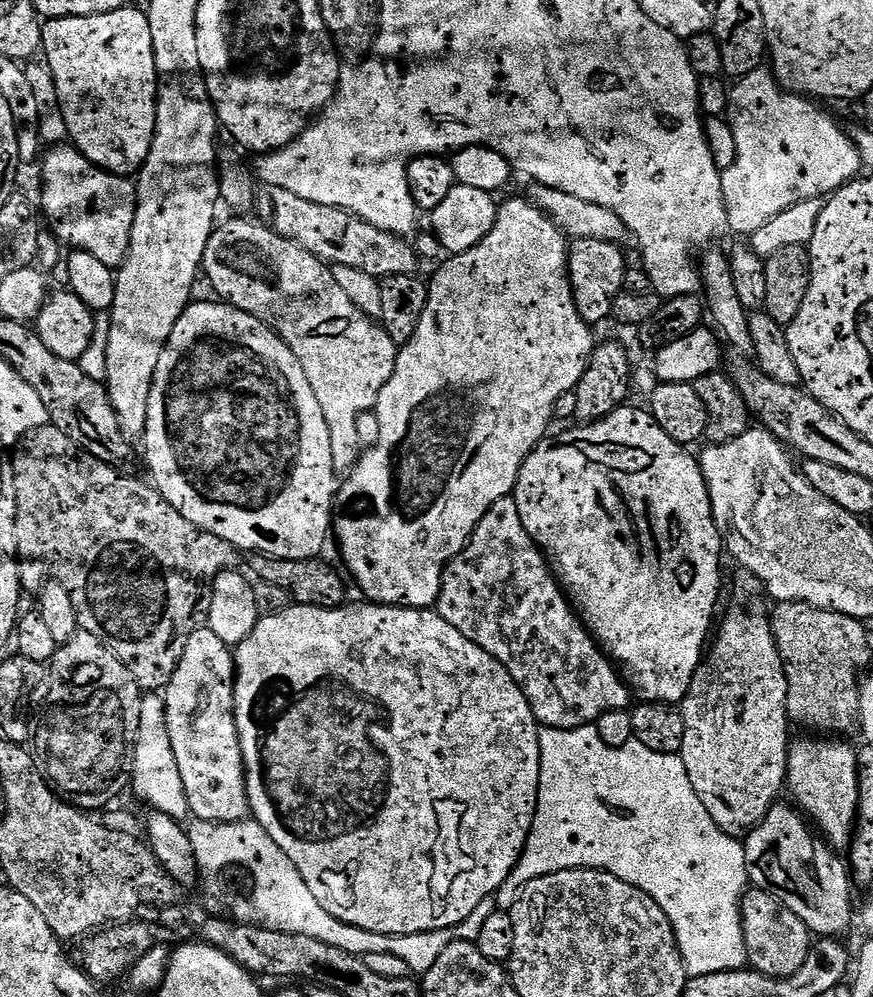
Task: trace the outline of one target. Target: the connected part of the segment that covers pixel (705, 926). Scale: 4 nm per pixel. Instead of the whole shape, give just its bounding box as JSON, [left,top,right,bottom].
[508,726,750,977]

